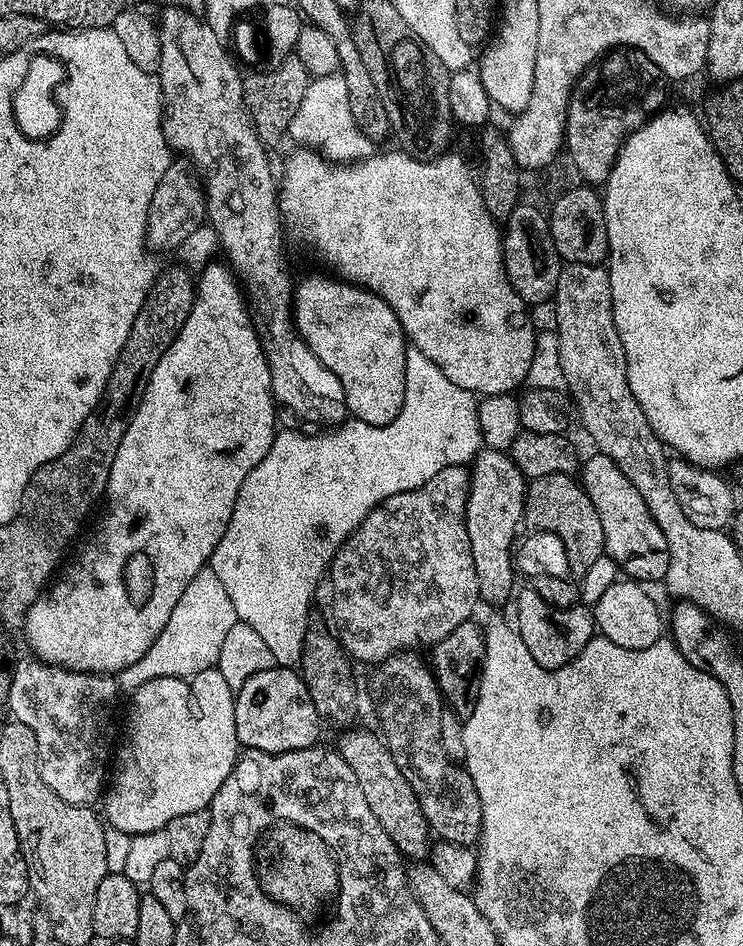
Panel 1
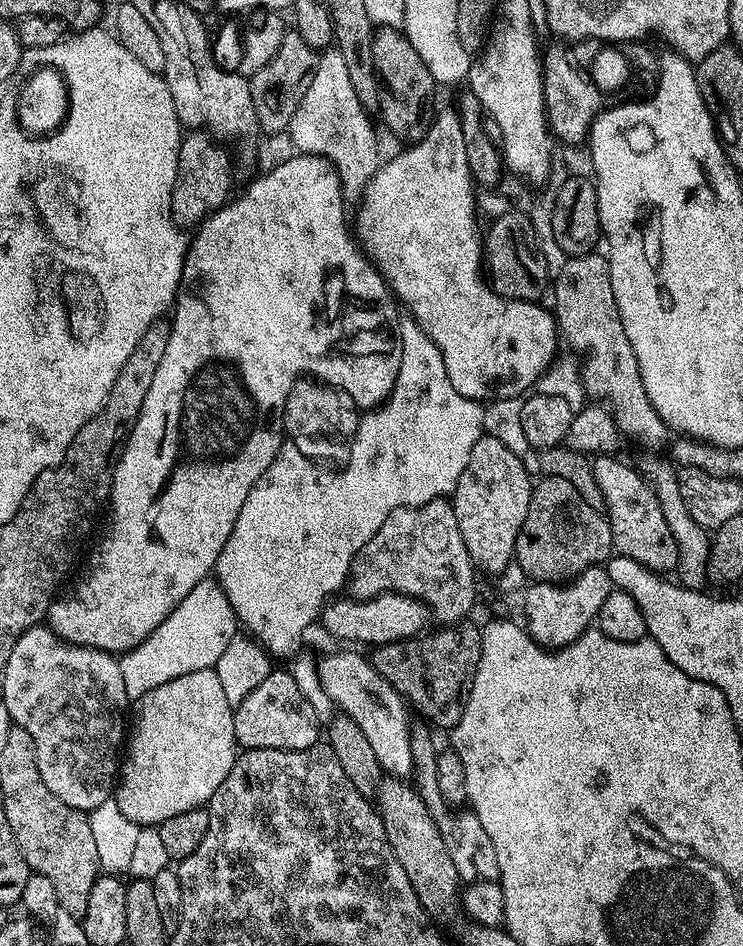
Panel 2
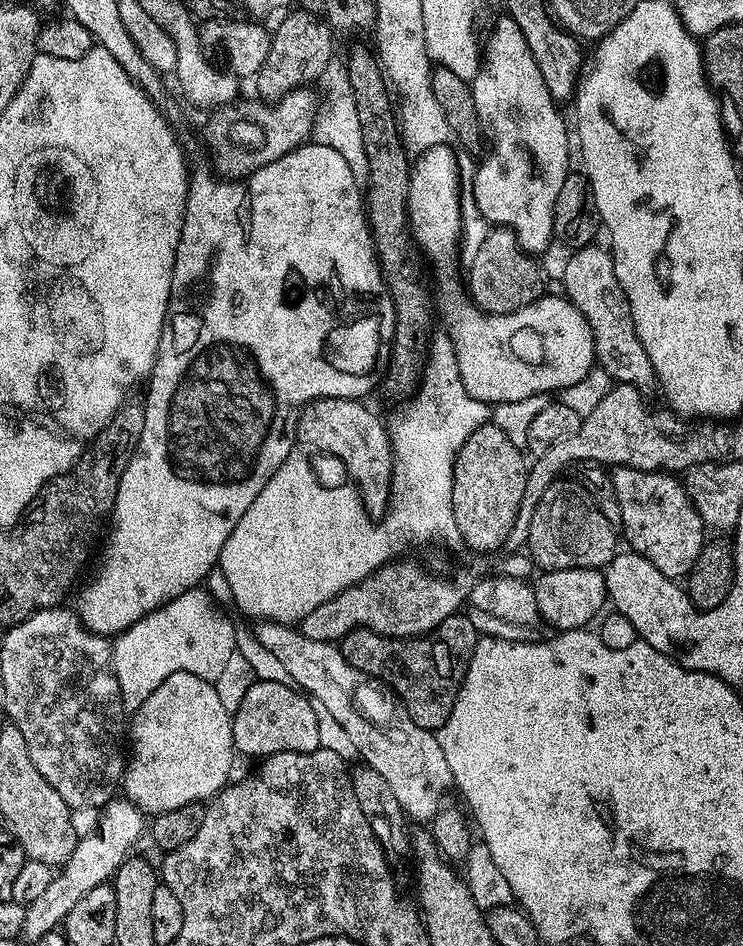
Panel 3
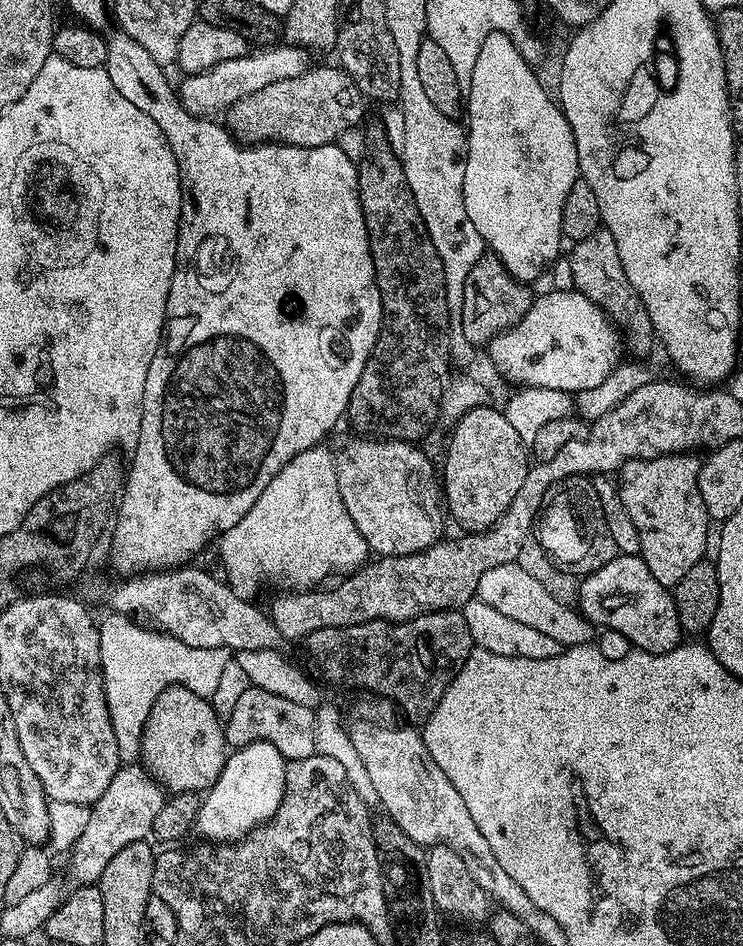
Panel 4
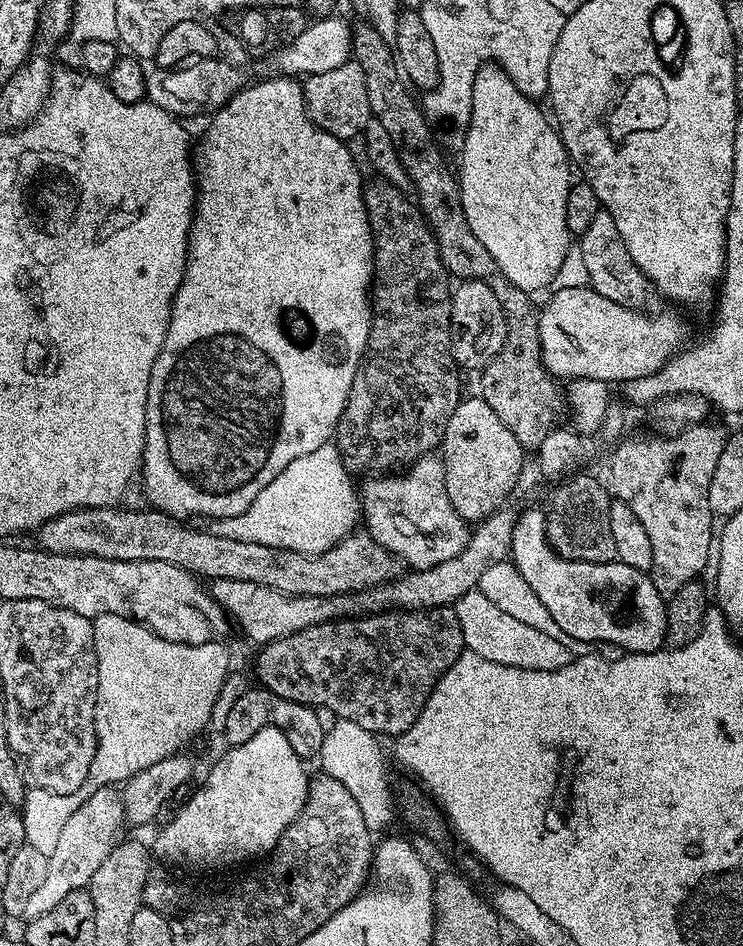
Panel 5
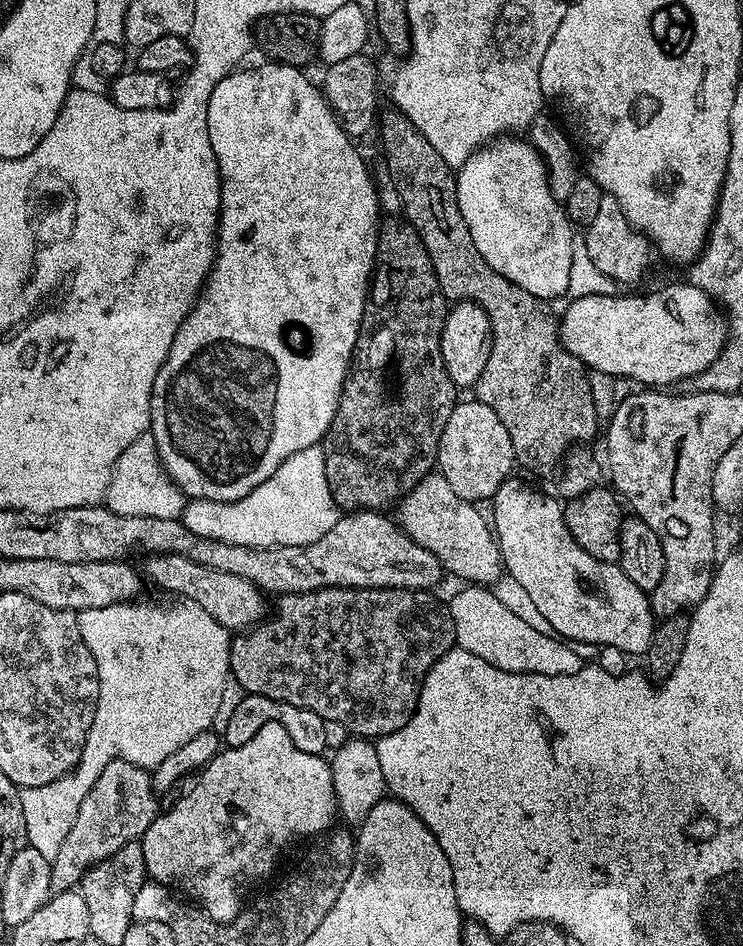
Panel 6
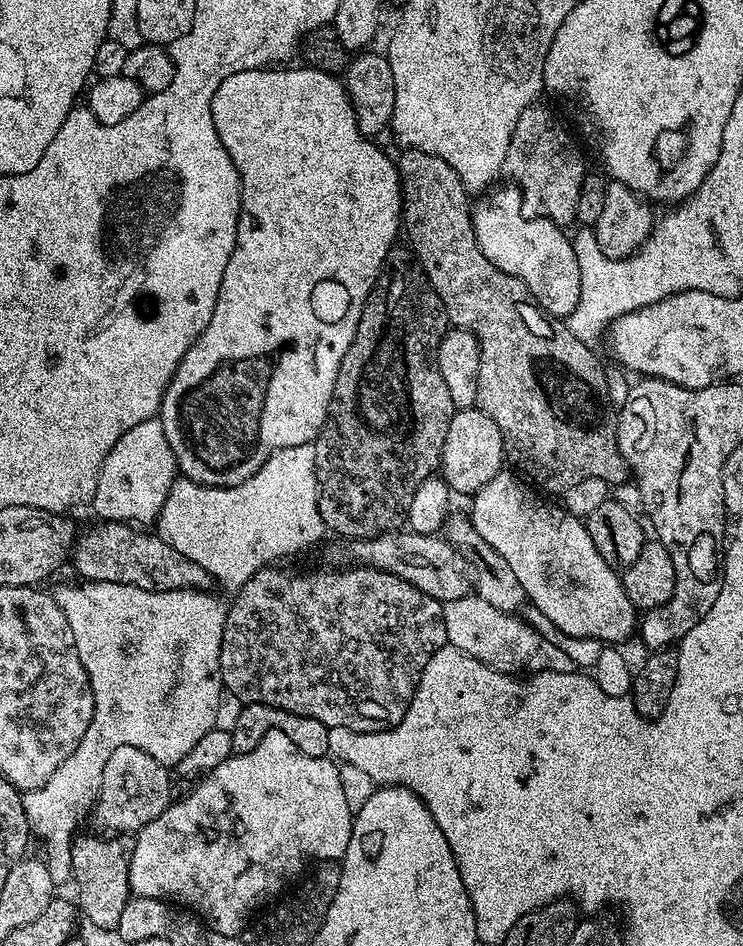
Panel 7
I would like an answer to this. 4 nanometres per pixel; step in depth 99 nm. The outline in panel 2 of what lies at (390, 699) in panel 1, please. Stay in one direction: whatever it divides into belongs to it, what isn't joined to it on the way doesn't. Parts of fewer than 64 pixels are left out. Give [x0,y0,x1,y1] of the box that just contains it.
[412,730,499,885]

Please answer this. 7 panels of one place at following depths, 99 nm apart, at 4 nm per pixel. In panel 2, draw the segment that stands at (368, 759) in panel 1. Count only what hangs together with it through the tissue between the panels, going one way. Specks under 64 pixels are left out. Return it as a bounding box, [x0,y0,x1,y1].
[374,778,462,918]

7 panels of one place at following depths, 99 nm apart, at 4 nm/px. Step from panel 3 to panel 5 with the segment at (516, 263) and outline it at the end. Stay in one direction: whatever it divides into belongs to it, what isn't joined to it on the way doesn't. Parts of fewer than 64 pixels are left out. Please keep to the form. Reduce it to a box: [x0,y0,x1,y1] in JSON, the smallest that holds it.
[450,280,508,370]

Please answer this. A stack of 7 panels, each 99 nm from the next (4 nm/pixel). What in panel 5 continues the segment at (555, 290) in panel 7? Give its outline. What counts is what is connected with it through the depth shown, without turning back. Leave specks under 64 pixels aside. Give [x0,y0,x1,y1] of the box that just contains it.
[460,62,574,294]

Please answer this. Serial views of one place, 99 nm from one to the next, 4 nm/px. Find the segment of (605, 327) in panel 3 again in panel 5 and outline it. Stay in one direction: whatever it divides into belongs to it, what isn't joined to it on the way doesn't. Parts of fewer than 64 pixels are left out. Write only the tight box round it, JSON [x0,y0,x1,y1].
[578,210,650,310]

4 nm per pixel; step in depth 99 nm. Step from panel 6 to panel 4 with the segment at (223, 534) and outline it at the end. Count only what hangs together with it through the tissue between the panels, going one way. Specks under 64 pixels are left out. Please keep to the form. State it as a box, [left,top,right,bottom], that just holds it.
[218,446,370,598]

